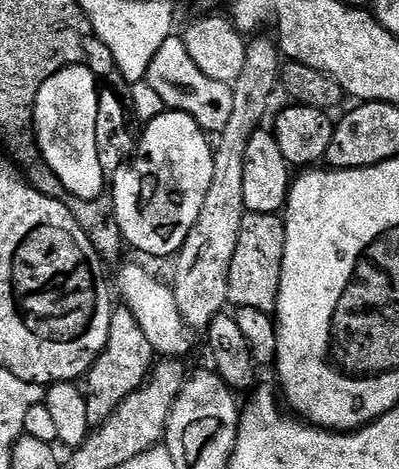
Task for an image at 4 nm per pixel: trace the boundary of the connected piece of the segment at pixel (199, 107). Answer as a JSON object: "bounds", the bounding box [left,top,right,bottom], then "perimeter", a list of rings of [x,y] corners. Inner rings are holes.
{"bounds":[144,35,233,135],"perimeter":[[[171,35],[154,58],[148,63],[144,82],[152,87],[167,110],[186,113],[207,135],[218,135],[222,132],[229,116],[232,115],[233,91],[227,82],[208,79],[194,63],[188,59],[188,51],[182,46],[181,36]]]}

